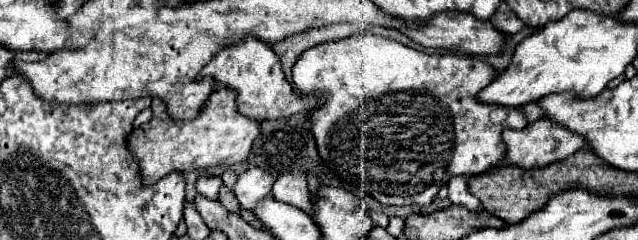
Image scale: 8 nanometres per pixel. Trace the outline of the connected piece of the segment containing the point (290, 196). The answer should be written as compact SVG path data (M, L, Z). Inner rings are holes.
M297 170L291 174L283 174L275 180L273 186L273 198L285 204L291 204L299 210L309 212L311 210L311 196L309 196L309 188L307 188L307 178L305 174L299 174Z

